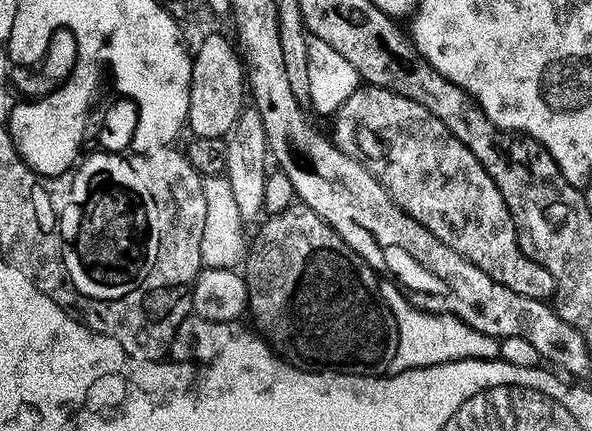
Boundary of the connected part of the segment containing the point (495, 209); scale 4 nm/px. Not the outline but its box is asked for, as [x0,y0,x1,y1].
[332,86,557,301]

